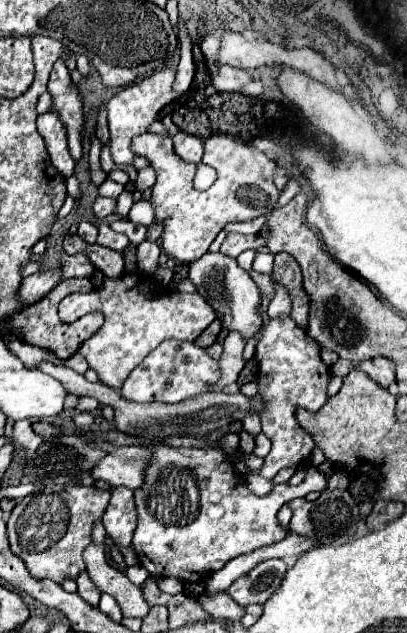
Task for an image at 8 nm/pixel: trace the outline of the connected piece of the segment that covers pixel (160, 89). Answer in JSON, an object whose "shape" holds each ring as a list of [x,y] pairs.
{"shape":[[[168,66],[160,72],[154,72],[150,74],[148,78],[142,78],[138,82],[132,82],[124,88],[120,88],[108,102],[108,128],[110,128],[110,148],[112,148],[112,158],[118,166],[122,164],[128,164],[132,166],[136,154],[132,152],[130,144],[132,144],[132,138],[138,136],[138,134],[144,134],[148,132],[150,124],[158,118],[160,110],[166,108],[172,100],[174,100],[174,94],[172,94],[172,84],[174,84],[174,78],[176,78],[176,66]]]}

